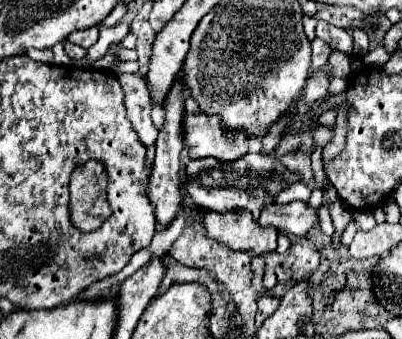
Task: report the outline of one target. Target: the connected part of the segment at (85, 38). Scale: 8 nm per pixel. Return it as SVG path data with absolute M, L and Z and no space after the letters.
M96 26L90 28L90 30L74 32L74 34L68 38L68 42L78 44L78 46L82 46L82 48L90 48L92 44L96 44L96 40L98 40L98 28L96 28Z

